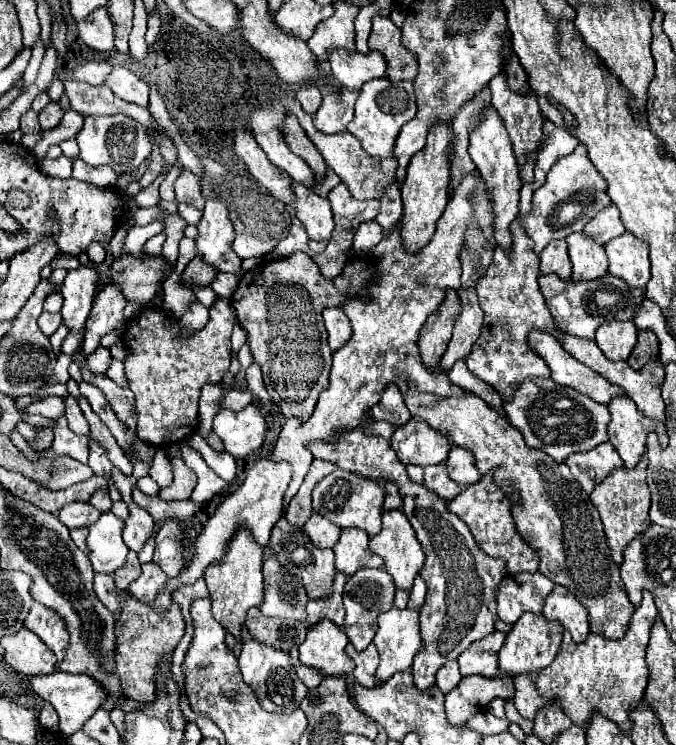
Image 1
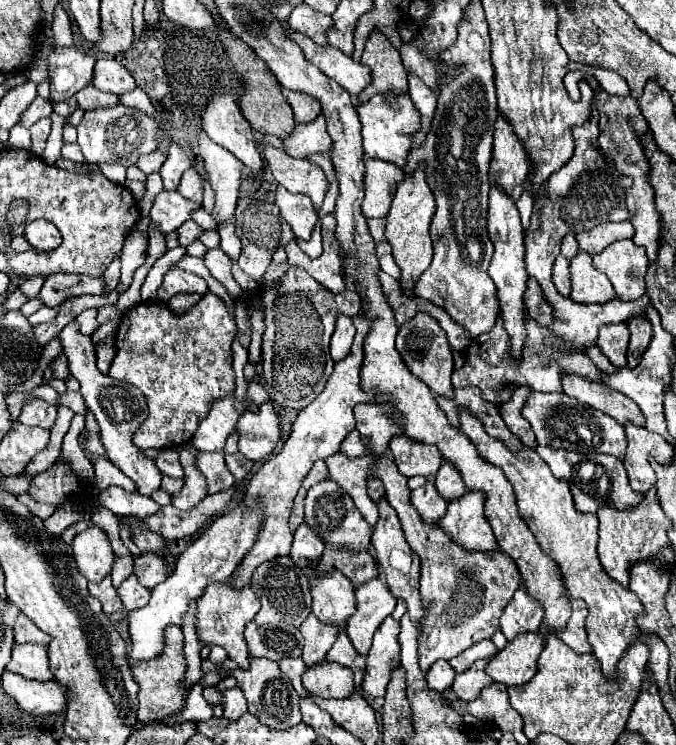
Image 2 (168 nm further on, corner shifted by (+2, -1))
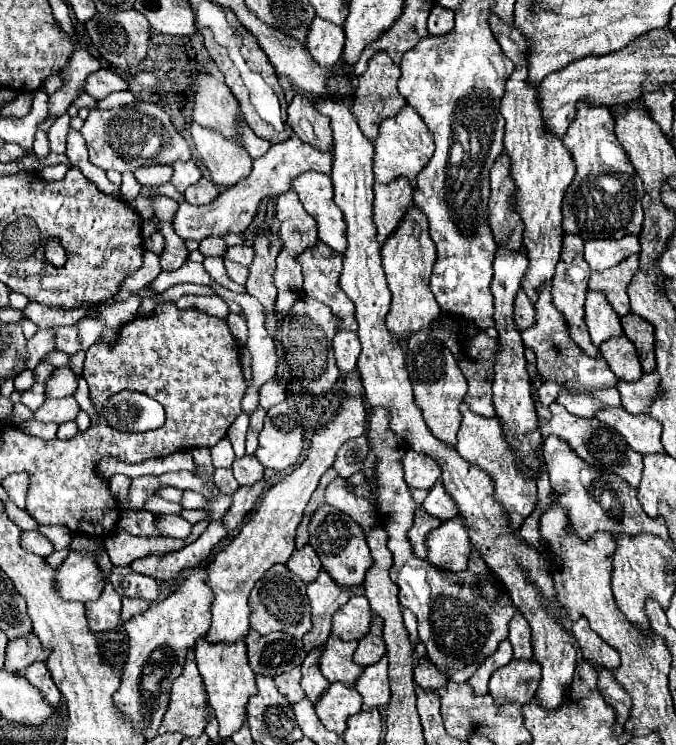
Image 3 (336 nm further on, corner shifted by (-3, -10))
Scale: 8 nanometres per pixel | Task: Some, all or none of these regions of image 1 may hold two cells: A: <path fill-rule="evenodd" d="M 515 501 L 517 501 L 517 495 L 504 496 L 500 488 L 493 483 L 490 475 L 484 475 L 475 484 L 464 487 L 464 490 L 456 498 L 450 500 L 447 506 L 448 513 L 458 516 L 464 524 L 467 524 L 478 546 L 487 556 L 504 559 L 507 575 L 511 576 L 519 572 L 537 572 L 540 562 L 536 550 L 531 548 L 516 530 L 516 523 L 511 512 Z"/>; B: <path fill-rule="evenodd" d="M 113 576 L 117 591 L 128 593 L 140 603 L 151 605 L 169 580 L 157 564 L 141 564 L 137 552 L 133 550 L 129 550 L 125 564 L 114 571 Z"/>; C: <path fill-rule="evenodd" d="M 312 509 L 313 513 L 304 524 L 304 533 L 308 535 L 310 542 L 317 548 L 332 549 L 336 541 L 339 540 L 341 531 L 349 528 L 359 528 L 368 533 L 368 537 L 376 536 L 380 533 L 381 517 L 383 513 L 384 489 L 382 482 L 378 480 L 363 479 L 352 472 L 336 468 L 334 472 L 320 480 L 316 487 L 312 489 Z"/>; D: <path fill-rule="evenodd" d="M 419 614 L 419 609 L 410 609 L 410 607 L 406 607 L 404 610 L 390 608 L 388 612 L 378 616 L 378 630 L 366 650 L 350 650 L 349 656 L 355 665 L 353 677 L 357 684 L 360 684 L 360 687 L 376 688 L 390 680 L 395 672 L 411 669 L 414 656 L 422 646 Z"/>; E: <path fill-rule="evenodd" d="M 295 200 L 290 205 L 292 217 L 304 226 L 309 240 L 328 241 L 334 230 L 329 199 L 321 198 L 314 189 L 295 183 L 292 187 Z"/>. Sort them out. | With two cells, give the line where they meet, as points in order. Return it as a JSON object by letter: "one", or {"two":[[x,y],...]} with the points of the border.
{"A":"one","B":{"two":[[141,564],[139,574],[127,586],[126,592]]},"C":{"two":[[313,513],[316,512],[329,519],[341,530]]},"D":{"two":[[372,642],[378,656],[374,676],[379,684]]},"E":"one"}

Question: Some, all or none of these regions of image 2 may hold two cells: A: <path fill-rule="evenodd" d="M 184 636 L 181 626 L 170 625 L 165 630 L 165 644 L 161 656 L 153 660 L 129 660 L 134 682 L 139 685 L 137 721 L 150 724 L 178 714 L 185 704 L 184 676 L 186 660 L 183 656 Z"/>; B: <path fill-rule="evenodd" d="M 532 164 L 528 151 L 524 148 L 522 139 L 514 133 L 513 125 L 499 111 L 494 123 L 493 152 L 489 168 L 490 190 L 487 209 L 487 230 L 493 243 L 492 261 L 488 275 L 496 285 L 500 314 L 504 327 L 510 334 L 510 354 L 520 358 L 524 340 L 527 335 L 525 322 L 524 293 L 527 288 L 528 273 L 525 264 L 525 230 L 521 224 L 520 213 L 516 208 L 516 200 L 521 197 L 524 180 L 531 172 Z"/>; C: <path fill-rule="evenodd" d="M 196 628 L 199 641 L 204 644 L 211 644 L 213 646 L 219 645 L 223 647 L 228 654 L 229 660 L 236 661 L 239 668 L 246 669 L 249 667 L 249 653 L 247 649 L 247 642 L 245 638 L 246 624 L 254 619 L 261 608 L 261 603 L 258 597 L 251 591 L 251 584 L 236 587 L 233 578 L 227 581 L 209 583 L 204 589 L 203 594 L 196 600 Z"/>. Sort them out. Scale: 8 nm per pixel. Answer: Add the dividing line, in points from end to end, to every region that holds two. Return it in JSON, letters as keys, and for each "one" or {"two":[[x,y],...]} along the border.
{"A":"one","B":{"two":[[491,184],[493,183],[500,187],[515,200]]},"C":"one"}

